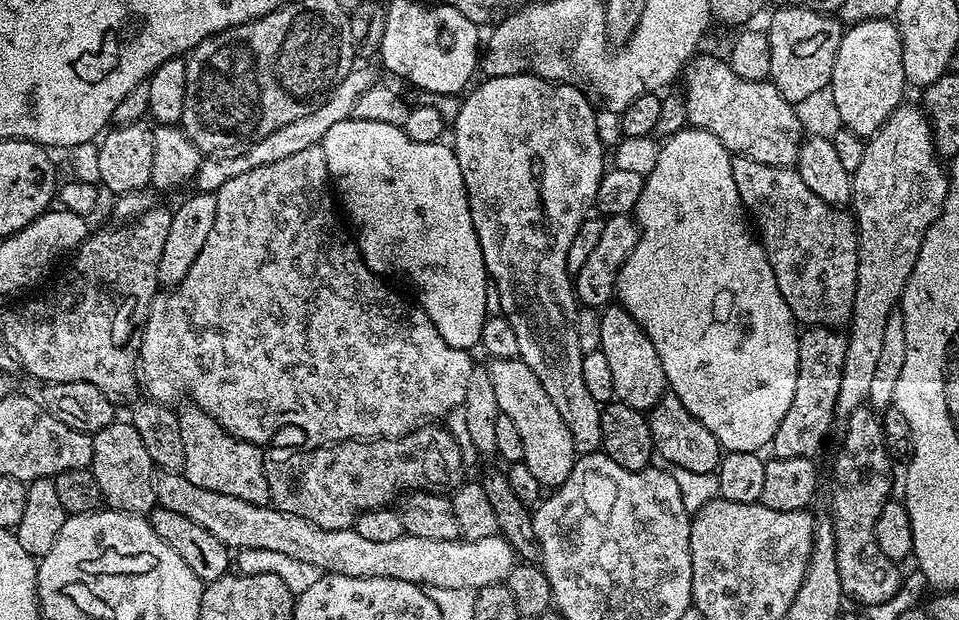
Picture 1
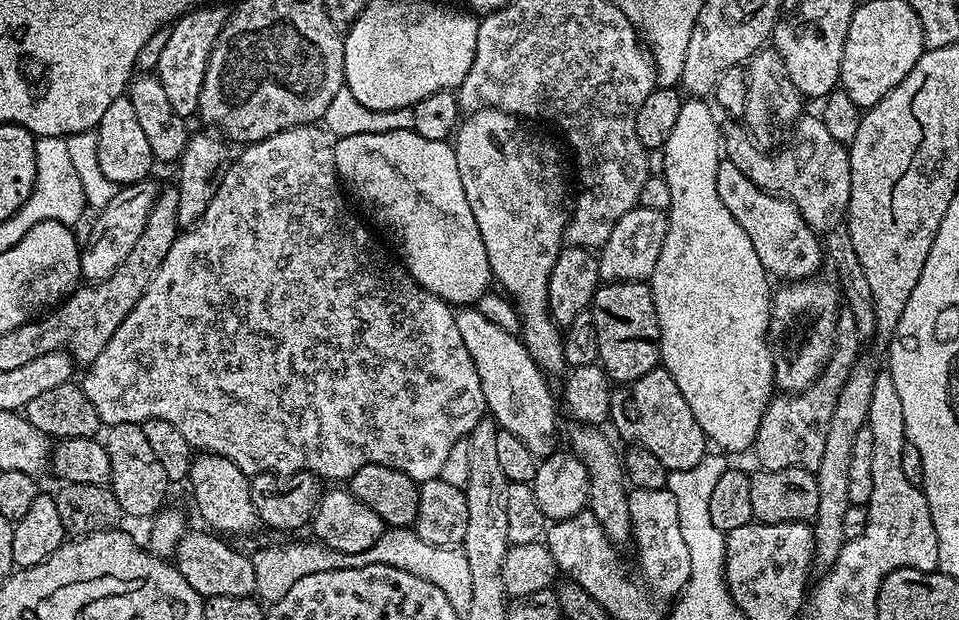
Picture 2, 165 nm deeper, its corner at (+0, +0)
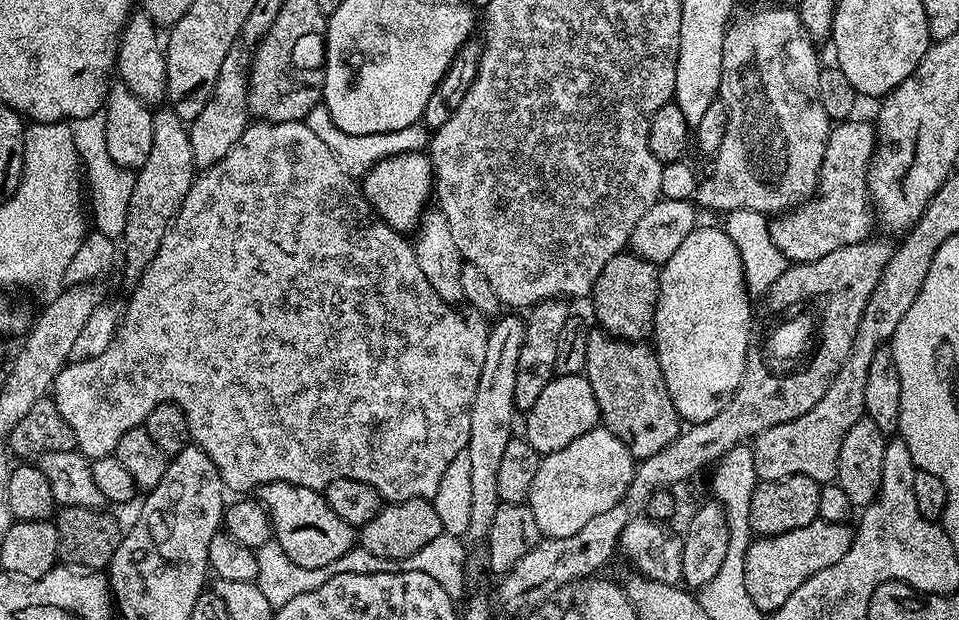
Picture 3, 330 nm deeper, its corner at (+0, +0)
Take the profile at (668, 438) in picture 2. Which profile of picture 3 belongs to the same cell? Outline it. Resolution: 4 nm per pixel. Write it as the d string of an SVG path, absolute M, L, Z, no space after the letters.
M603 330L589 331L583 375L590 382L590 390L594 390L594 398L598 398L603 427L616 435L637 461L648 459L670 446L681 433L682 421L678 410L674 410L674 402L670 402L670 390L666 390L666 378L662 378L662 366L651 343L618 340Z

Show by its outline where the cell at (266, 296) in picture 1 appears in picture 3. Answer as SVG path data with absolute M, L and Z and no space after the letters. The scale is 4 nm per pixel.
M295 120L277 124L249 123L242 138L238 138L238 142L234 142L234 146L230 146L230 154L226 154L226 158L222 158L214 166L203 169L193 179L192 188L186 194L180 212L173 220L172 225L168 227L166 238L162 238L162 246L158 246L158 254L154 254L154 262L150 262L150 266L142 274L140 281L131 289L132 297L128 300L128 308L126 304L123 309L120 328L116 331L114 342L110 342L110 346L106 350L102 350L102 354L98 358L72 360L56 375L56 380L50 389L50 396L56 401L62 418L66 418L66 426L70 426L70 430L74 430L76 448L83 456L88 457L89 461L103 456L111 456L118 446L118 438L122 438L122 434L126 434L126 430L141 427L144 419L150 414L150 410L154 410L154 406L176 404L186 414L186 422L192 435L191 443L198 445L210 458L210 462L214 462L214 466L218 466L218 474L222 478L225 489L232 491L233 488L236 494L251 493L248 492L251 488L252 491L259 490L263 484L270 482L286 482L294 486L323 490L328 487L330 482L334 482L338 478L358 478L358 482L366 482L370 486L374 486L374 490L378 490L381 501L384 502L401 504L410 498L432 500L438 493L439 483L447 466L457 457L459 451L468 447L470 406L474 402L474 390L478 390L478 377L482 375L482 365L486 362L486 342L490 324L480 313L459 312L461 310L459 307L447 304L445 300L438 298L438 294L434 294L434 286L430 286L430 282L426 282L426 274L422 274L422 270L418 266L415 247L409 241L407 244L404 240L407 239L401 233L395 232L377 216L375 210L372 209L371 202L364 197L364 189L358 183L357 177L352 176L344 169L342 162L338 162L334 150L330 150L330 146L326 146L326 142L322 142L322 138L318 138L318 134L314 134L314 130L310 130L307 122Z

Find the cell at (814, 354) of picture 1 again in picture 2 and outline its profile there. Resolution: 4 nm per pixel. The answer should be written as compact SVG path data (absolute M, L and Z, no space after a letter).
M846 306L841 307L837 314L833 352L821 370L820 377L798 393L777 395L762 414L754 453L760 463L757 465L763 471L787 468L804 468L807 472L818 470L818 462L822 462L822 453L826 447L826 432L830 430L830 418L834 414L834 406L838 406L838 394L842 394L842 386L846 386L846 378L850 378L850 370L861 355L860 347L862 341L854 314L850 314Z

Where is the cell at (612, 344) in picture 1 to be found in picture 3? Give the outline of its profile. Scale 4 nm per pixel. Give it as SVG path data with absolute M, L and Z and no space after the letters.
M631 250L619 252L602 266L602 274L598 274L590 293L596 320L600 323L597 325L618 340L647 341L654 332L659 293L660 268Z

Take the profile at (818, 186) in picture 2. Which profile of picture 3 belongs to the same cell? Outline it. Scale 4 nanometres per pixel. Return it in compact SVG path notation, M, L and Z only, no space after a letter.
M849 118L828 133L826 154L820 167L820 183L815 196L790 212L769 219L770 238L782 250L785 260L810 263L834 250L862 243L873 235L874 213L868 199L868 164L876 148L876 130L871 123Z

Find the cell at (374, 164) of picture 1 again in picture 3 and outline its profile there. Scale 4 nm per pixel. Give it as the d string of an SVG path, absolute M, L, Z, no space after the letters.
M398 152L395 156L386 156L368 169L362 177L362 187L364 197L371 202L381 220L395 232L411 233L419 225L420 217L434 196L432 161L424 152Z

